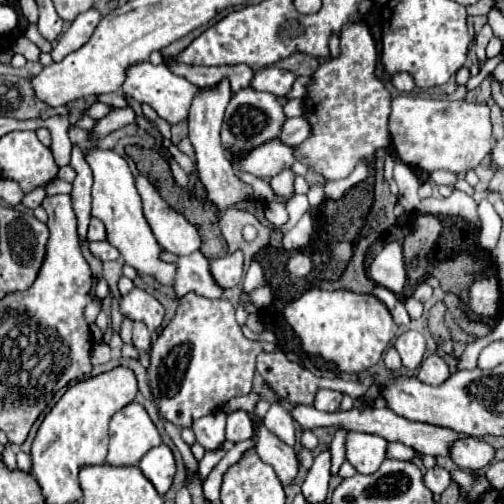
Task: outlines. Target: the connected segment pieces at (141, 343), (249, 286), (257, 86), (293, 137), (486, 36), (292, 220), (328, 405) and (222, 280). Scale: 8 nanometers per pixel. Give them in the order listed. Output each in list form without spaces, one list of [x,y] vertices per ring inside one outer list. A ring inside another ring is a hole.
[[[139,322],[133,324],[133,344],[139,352],[151,348],[151,332],[147,330],[145,324],[139,324]]]
[[[253,262],[245,274],[245,280],[243,280],[243,286],[241,286],[241,294],[249,296],[255,288],[259,288],[263,282],[263,270],[257,262]]]
[[[267,66],[253,74],[251,88],[259,92],[271,92],[277,98],[283,98],[291,90],[293,82],[295,82],[295,74],[281,70],[277,66]]]
[[[303,116],[299,118],[289,118],[287,122],[283,122],[281,126],[281,134],[277,136],[277,140],[281,144],[287,144],[287,146],[295,146],[295,144],[301,144],[307,136],[309,136],[311,128],[307,124],[307,120],[303,120]]]
[[[485,24],[483,30],[475,36],[475,44],[473,44],[473,48],[475,49],[475,54],[477,54],[481,66],[483,66],[483,62],[487,60],[487,58],[485,58],[485,48],[487,48],[487,42],[489,42],[491,38],[493,38],[493,30],[491,30],[489,24]]]
[[[296,194],[285,203],[285,206],[289,213],[289,222],[287,222],[285,226],[281,226],[281,228],[279,228],[281,232],[291,230],[291,228],[299,222],[299,218],[309,210],[308,198],[305,194]]]
[[[321,388],[315,396],[315,402],[313,402],[313,406],[323,412],[337,412],[339,404],[341,404],[341,392],[327,390],[327,388]]]
[[[233,252],[233,254],[227,254],[223,258],[211,260],[209,262],[209,272],[223,290],[229,290],[229,288],[237,286],[243,278],[243,254]]]

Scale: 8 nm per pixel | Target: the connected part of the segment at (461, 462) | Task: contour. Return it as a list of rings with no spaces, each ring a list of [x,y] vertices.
[[[459,440],[455,448],[451,448],[451,460],[463,470],[481,470],[495,458],[495,448],[483,440]]]

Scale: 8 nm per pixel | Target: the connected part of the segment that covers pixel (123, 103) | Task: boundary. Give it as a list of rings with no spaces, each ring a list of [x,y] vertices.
[[[118,93],[101,94],[97,98],[98,102],[112,105],[116,108],[124,108],[128,106],[126,98]]]

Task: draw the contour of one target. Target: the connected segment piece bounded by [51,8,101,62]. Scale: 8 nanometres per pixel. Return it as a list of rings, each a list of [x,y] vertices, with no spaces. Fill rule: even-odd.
[[[89,8],[87,12],[79,14],[79,16],[71,22],[69,30],[59,38],[57,46],[51,50],[53,62],[61,62],[67,54],[79,50],[79,48],[93,36],[99,20],[101,20],[101,12],[95,10],[95,8]]]

